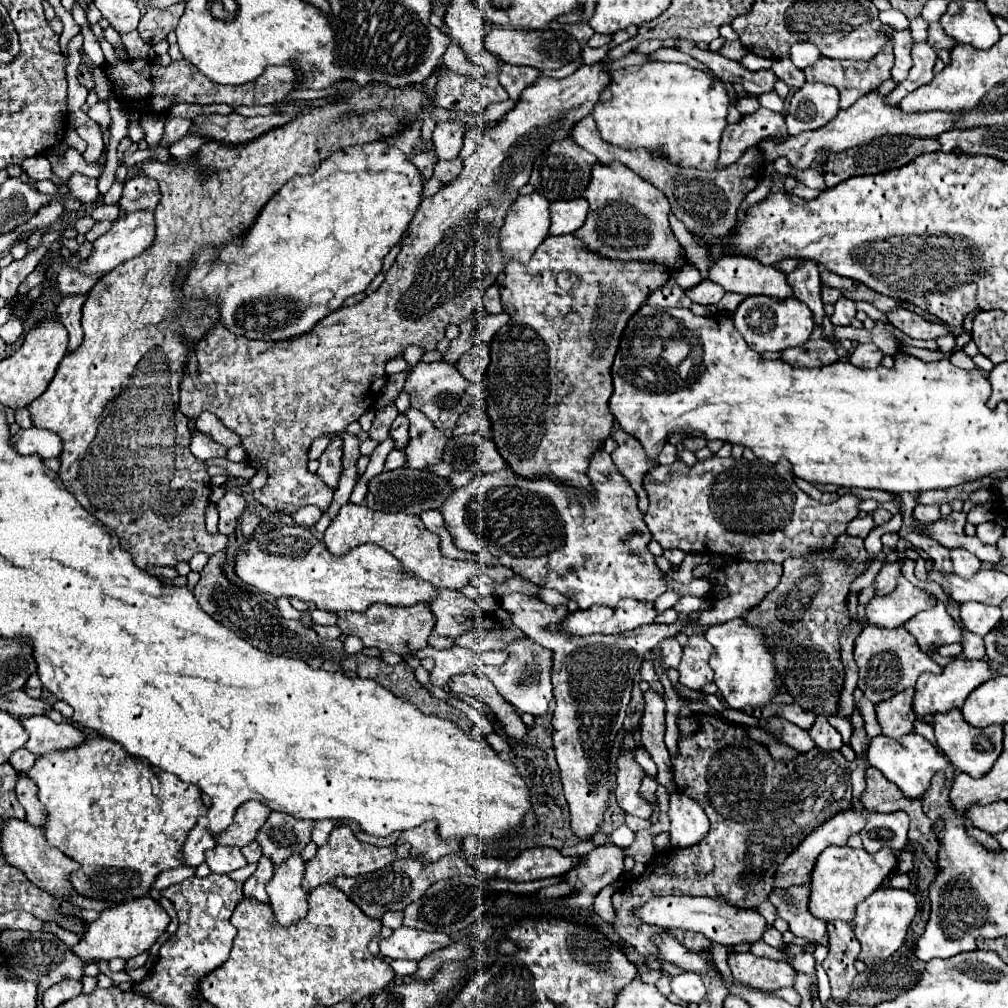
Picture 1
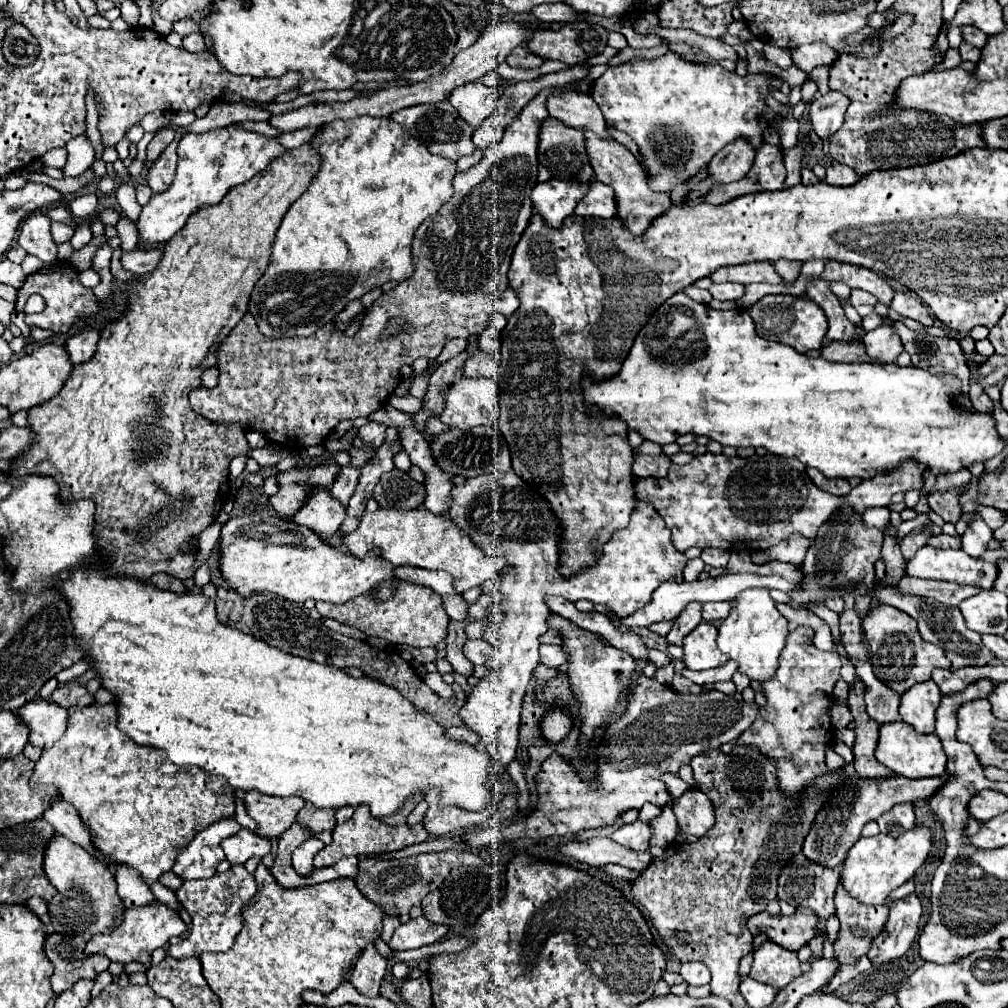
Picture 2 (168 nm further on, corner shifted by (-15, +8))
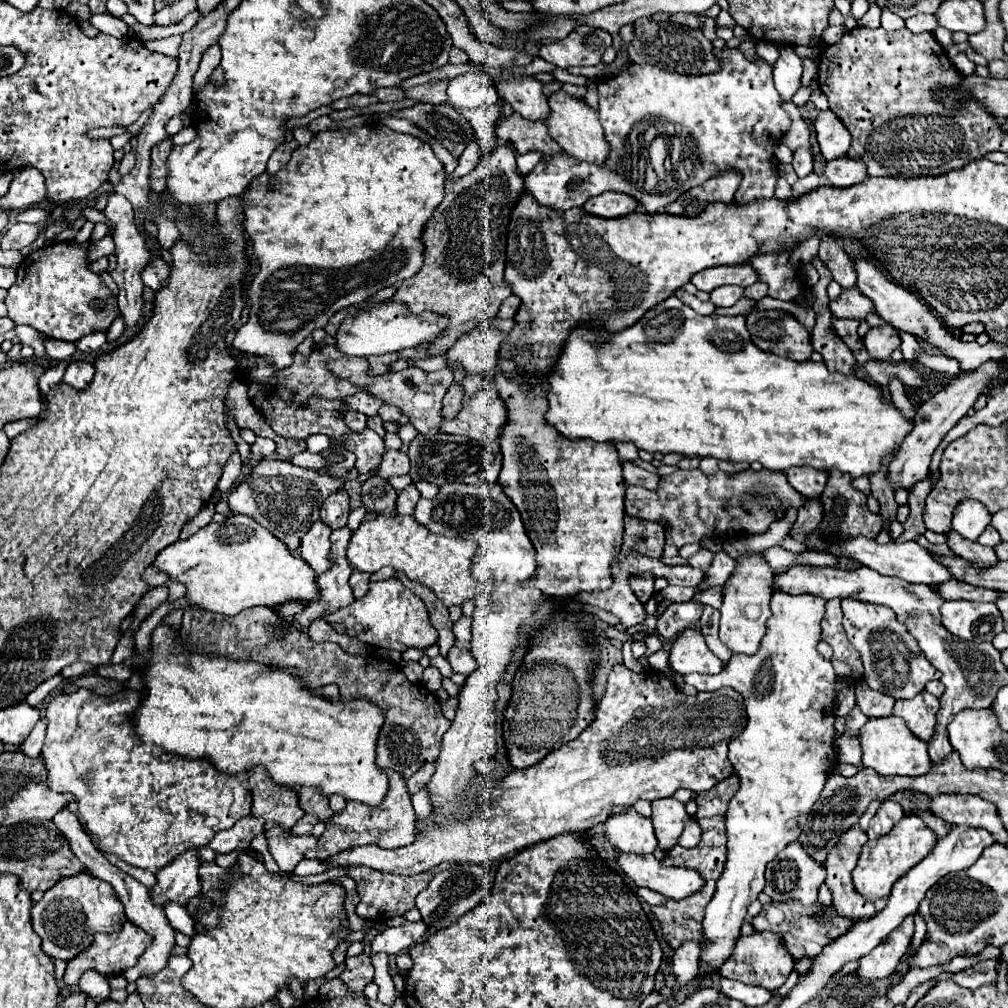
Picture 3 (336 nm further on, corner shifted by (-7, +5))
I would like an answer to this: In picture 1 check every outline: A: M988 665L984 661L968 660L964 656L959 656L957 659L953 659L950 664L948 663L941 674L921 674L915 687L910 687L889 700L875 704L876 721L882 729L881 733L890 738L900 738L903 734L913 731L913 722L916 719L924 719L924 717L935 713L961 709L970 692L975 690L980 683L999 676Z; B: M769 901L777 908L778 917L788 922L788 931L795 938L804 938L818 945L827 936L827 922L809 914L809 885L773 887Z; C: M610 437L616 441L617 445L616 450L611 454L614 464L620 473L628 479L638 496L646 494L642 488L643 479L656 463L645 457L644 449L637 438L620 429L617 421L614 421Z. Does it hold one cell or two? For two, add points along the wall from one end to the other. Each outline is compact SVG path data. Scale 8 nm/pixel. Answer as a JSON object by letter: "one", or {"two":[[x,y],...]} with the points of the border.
{"A":{"two":[[915,687],[912,696],[912,713],[917,718]]},"B":"one","C":"one"}

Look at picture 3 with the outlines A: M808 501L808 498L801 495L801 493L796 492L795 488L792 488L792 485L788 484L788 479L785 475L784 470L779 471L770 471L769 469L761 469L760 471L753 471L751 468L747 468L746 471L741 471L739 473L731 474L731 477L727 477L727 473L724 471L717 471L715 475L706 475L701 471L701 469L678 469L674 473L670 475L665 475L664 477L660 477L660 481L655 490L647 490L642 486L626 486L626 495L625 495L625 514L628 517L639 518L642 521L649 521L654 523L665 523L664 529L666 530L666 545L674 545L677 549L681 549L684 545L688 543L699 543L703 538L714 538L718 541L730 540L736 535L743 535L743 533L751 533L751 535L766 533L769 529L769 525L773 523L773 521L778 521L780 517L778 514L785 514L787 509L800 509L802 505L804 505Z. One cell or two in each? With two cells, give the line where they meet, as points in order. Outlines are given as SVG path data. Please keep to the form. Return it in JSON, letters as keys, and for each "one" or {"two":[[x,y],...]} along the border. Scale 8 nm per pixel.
{"A":"one"}

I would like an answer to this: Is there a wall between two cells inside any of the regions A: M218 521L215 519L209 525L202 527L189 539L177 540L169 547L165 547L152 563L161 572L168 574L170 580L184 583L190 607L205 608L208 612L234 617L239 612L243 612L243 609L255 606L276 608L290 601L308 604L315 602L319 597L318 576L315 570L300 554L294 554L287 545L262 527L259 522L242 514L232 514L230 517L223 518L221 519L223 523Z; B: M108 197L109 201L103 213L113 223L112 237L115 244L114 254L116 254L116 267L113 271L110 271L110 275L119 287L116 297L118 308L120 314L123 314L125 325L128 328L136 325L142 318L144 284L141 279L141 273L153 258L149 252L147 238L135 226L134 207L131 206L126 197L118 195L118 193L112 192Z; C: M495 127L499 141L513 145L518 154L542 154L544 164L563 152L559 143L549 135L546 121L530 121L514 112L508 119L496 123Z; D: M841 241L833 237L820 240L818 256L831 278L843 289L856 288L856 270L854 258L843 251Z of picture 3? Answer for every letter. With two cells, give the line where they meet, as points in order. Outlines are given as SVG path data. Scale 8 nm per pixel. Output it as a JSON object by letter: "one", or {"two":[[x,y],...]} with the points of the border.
{"A":"one","B":"one","C":"one","D":"one"}

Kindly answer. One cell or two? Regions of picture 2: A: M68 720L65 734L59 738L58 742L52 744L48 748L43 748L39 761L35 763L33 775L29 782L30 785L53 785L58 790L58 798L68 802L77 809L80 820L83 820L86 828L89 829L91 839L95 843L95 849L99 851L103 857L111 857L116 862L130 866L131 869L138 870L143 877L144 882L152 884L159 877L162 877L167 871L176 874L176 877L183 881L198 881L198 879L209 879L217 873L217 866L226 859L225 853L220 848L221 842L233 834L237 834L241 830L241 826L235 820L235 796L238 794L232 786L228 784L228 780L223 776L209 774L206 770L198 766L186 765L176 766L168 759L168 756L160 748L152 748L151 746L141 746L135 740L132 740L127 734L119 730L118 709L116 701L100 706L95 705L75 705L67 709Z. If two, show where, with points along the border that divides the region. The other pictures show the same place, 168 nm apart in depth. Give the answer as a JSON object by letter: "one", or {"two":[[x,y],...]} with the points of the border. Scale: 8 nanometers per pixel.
{"A":{"two":[[233,818],[220,817],[201,829],[176,855],[170,870]]}}

